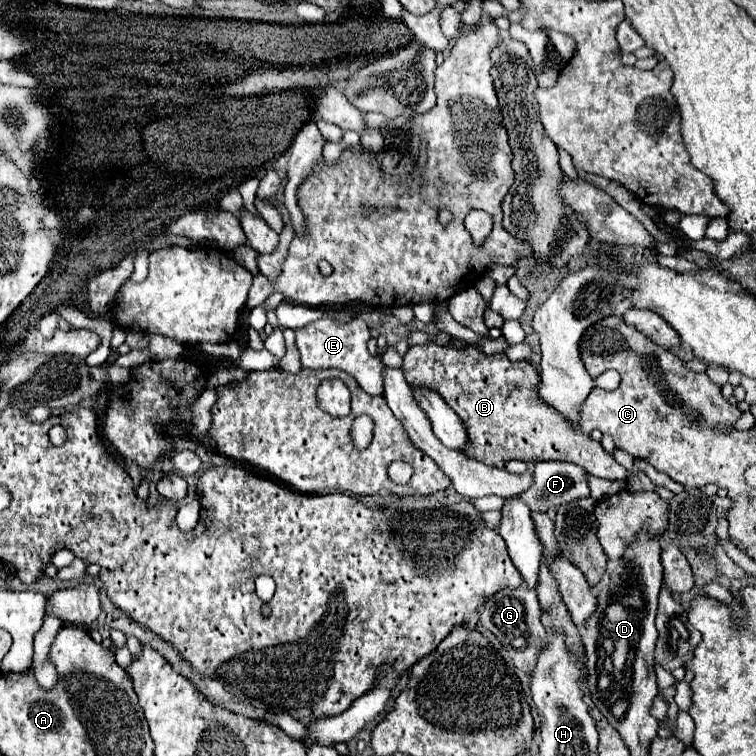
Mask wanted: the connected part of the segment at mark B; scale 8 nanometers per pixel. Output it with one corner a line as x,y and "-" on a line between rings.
423,343
411,345
409,353
403,357
401,369
405,373
405,379
409,385
415,385
415,387
422,385
439,391
439,395
445,399
445,403
457,411
457,415
461,417
461,421
467,429
469,445
467,445
465,453
471,459
477,459
485,465
499,467
499,469
503,469
505,463
511,459
521,459
525,463
571,461
571,463
577,463
579,467
583,467
589,475
603,477
603,479
627,479
631,475
627,469
623,469
613,459
613,455
605,453
597,441
593,441
589,435
581,433
579,429
571,427
571,423
567,423
559,413
555,413
553,407
549,407
541,401
541,397
537,393
539,375
529,361
509,361
505,357
505,353
495,353
495,355
487,357
473,347
455,349
455,347
439,347
439,345

